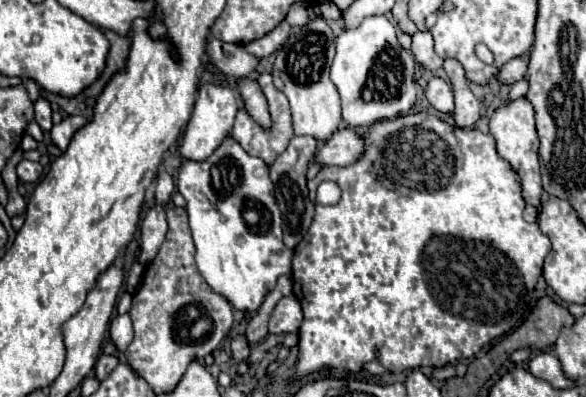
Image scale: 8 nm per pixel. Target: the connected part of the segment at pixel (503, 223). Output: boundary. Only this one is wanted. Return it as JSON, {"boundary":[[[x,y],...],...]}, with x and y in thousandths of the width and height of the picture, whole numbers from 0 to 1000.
{"boundary":[[[718,282],[718,287],[681,292],[674,302],[643,307],[633,317],[623,348],[630,353],[630,373],[623,378],[623,393],[609,413],[596,423],[575,423],[575,418],[548,423],[544,438],[534,453],[527,453],[531,504],[538,504],[541,469],[555,453],[565,453],[582,474],[582,504],[568,519],[548,519],[548,514],[538,519],[534,564],[500,640],[500,660],[503,660],[500,741],[514,761],[517,791],[520,791],[517,816],[510,826],[510,866],[507,866],[510,902],[507,902],[507,922],[503,922],[507,932],[500,942],[500,957],[514,957],[517,947],[548,937],[551,927],[616,937],[626,912],[640,907],[640,887],[647,887],[647,912],[667,937],[708,932],[715,922],[759,922],[759,917],[776,917],[780,907],[790,907],[790,902],[807,902],[811,887],[817,887],[828,866],[882,826],[892,811],[892,791],[896,796],[903,791],[899,746],[910,736],[916,700],[923,695],[927,655],[940,635],[940,610],[920,579],[920,569],[892,554],[896,504],[889,494],[889,463],[875,423],[869,423],[869,408],[848,393],[845,353],[838,338],[824,338],[811,322],[800,322],[797,332],[790,332],[780,317],[766,317],[753,307],[746,292],[732,292],[729,282]]]}

